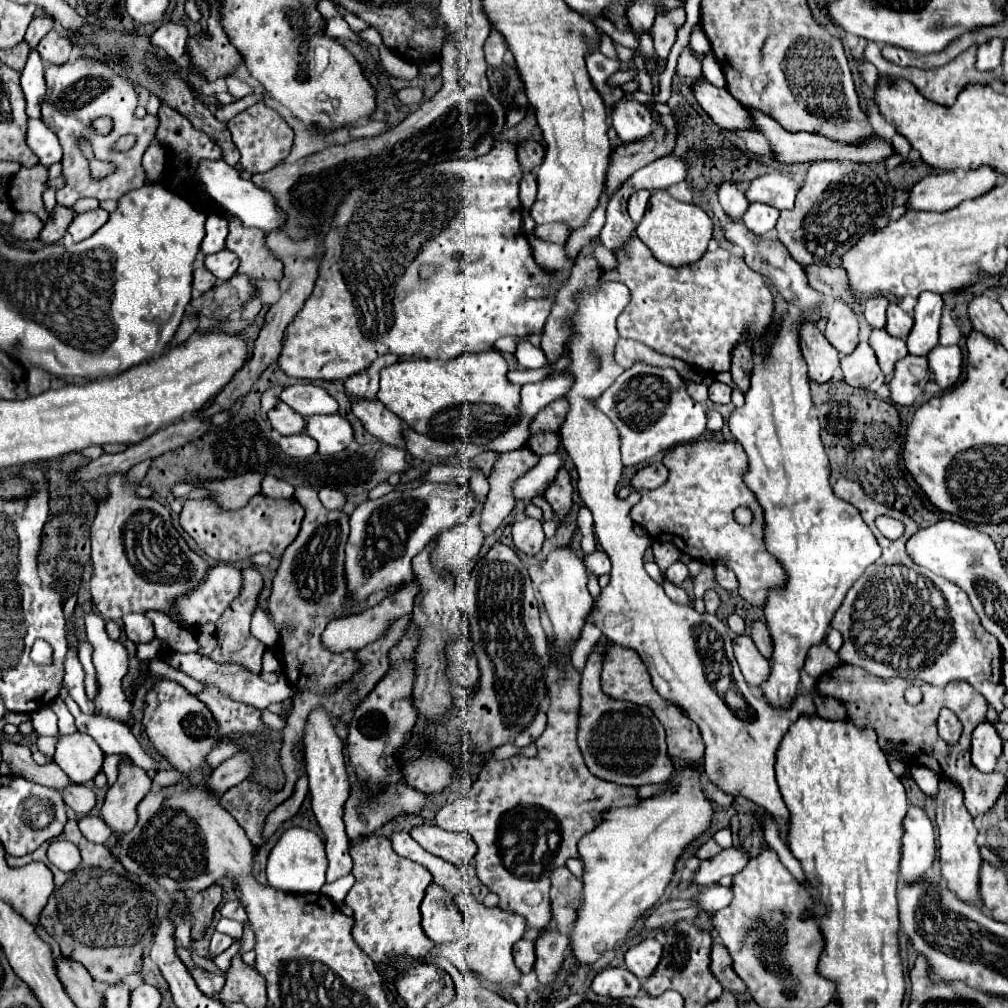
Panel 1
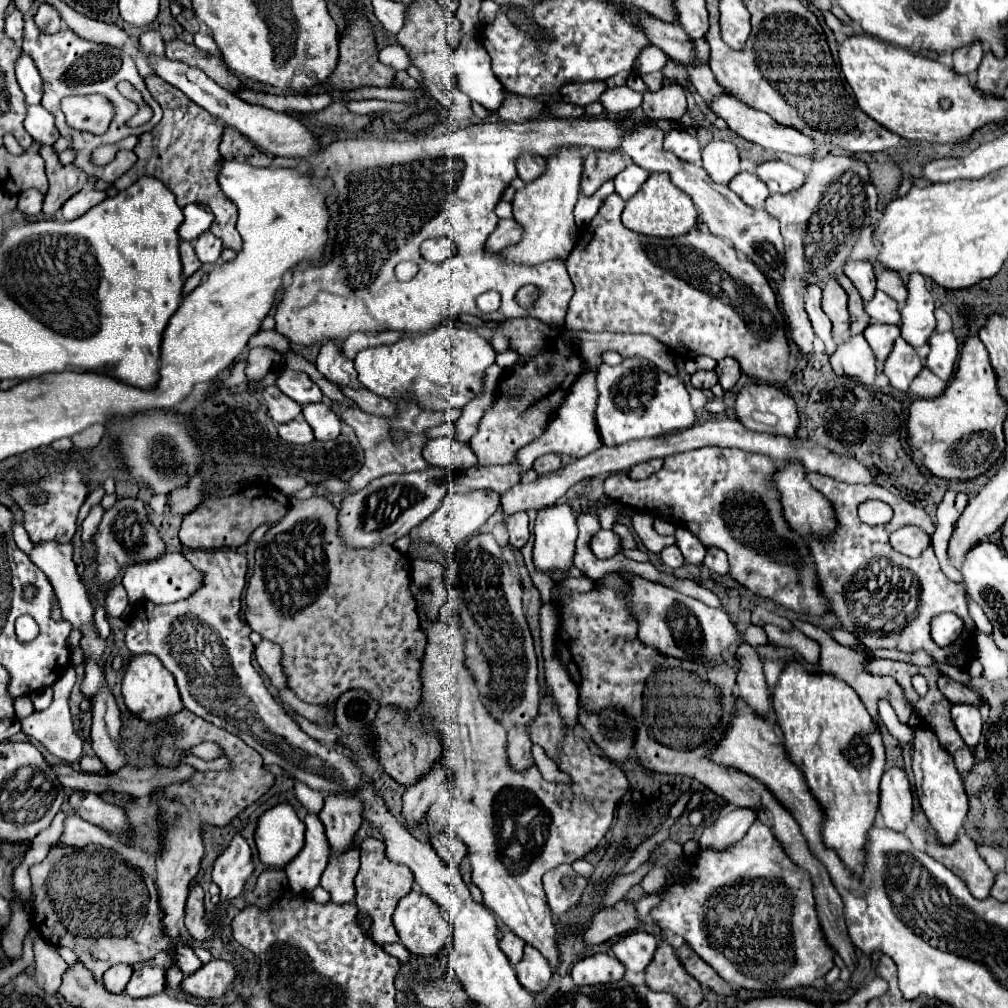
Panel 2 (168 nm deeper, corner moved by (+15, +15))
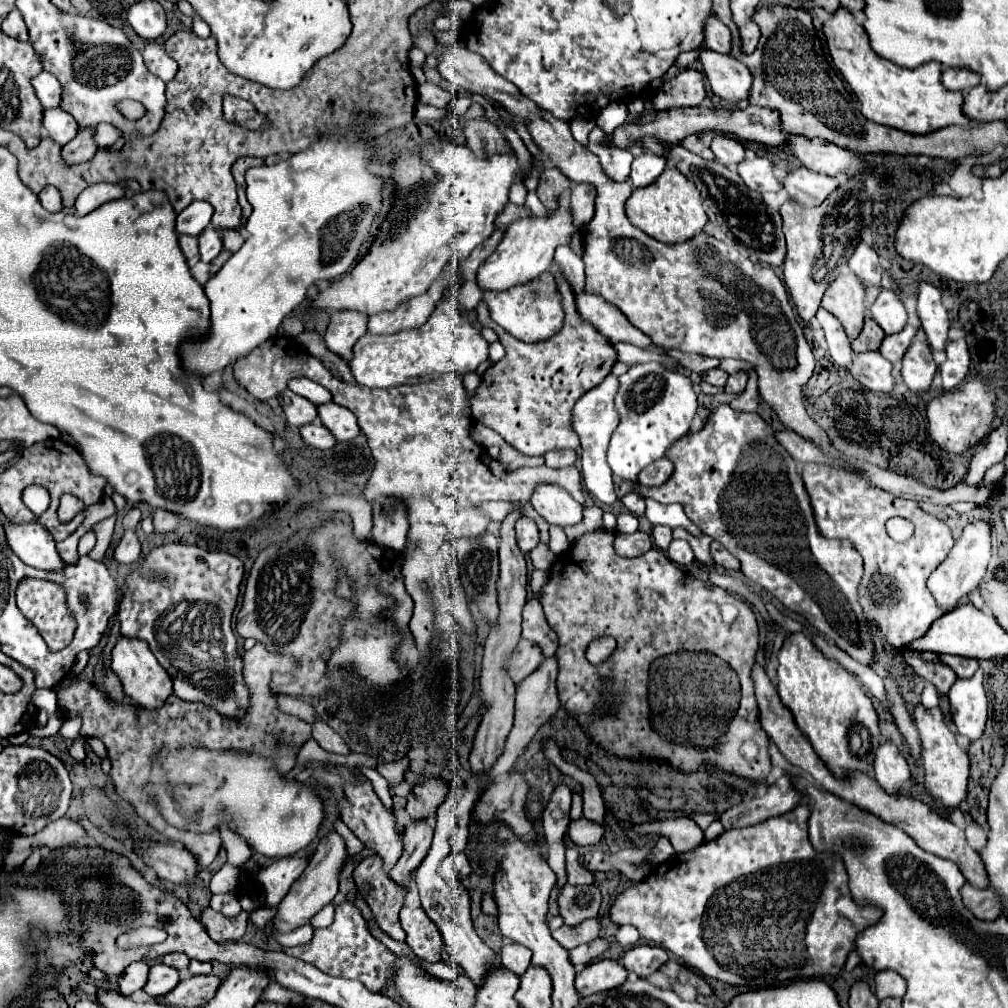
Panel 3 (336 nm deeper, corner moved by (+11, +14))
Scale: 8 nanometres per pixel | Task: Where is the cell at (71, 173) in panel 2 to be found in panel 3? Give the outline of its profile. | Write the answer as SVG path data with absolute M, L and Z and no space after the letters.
M85 129L63 147L61 157L67 165L77 165L77 163L83 163L83 161L91 161L95 151L97 151L97 145L93 141L93 131Z

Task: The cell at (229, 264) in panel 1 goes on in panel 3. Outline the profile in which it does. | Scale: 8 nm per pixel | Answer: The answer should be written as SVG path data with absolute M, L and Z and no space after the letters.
M207 227L199 235L199 249L201 249L201 261L203 263L211 263L221 253L221 249L223 249L221 235L213 227Z

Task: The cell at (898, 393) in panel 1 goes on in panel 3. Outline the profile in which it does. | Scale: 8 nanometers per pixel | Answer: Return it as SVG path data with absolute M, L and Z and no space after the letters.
M925 333L923 340L919 338L916 340L915 336L901 361L901 377L903 377L903 383L913 391L913 393L925 393L931 385L931 379L935 375L935 361L931 357L931 349L927 345L925 339Z

